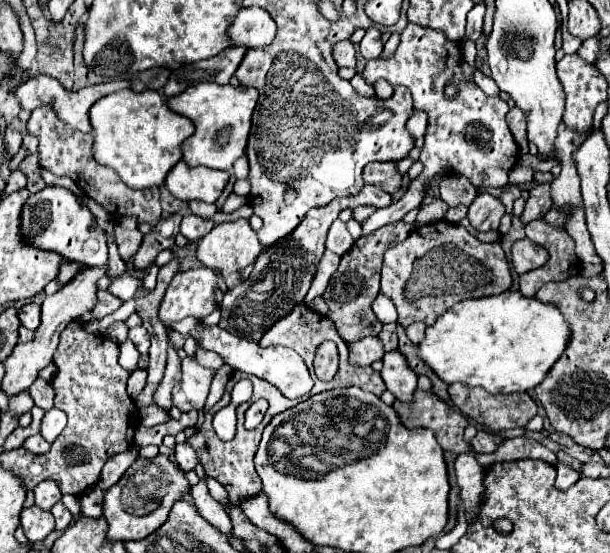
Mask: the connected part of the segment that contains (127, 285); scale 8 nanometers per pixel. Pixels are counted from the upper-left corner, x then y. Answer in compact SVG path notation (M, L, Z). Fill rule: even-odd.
M125 272L123 276L119 278L111 278L109 274L107 276L110 279L110 286L108 290L122 303L126 303L128 299L132 299L134 297L134 293L136 293L136 289L138 289L138 285L140 285L140 281L134 281L134 277L132 277L128 272Z

